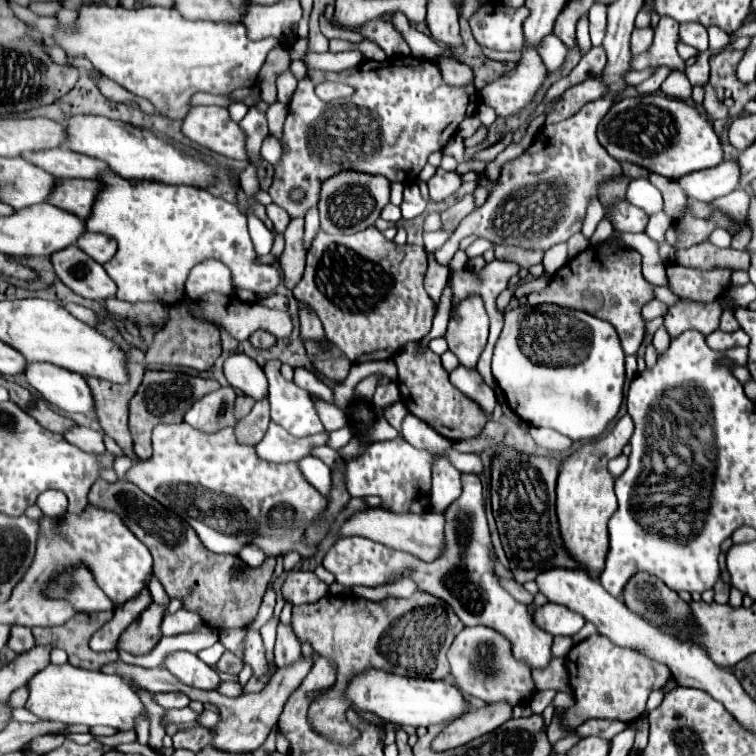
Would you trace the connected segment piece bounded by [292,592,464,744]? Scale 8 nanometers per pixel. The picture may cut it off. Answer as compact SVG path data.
M420 592L410 598L386 598L382 602L370 602L352 594L326 594L322 600L292 608L292 628L302 642L310 642L318 656L324 656L336 664L338 680L332 690L318 696L310 704L312 726L340 744L352 744L360 738L360 730L352 726L346 712L352 702L346 700L344 690L354 674L362 674L370 668L378 668L398 676L418 678L448 678L446 652L464 628L460 618L442 600L434 596L422 596Z

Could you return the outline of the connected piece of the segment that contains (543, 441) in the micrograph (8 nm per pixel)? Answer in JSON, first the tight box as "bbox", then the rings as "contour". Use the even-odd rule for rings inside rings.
{"bbox":[530,426,572,452],"contour":[[[532,426],[530,428],[530,436],[534,438],[534,442],[538,446],[542,446],[546,450],[554,450],[554,452],[562,452],[562,450],[572,446],[570,438],[558,434],[558,432],[550,430],[550,428],[536,428],[536,426]]]}

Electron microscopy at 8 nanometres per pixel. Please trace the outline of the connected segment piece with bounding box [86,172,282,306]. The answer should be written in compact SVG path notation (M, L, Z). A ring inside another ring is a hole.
M108 172L108 176L102 176L100 180L108 180L108 192L100 196L100 204L96 204L96 212L92 214L92 220L88 220L86 224L88 230L102 232L118 242L116 256L108 264L104 264L104 270L118 286L118 300L132 304L158 302L162 306L174 306L184 300L184 284L190 270L208 258L220 260L230 268L234 290L250 290L254 294L274 292L274 288L282 282L278 266L258 262L258 254L248 236L246 216L238 210L236 204L216 198L200 188L170 184L132 184L130 180L118 178L112 172Z

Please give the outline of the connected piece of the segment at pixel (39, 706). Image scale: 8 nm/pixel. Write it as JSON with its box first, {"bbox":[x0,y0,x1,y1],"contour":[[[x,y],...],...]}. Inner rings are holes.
{"bbox":[26,664,150,730],"contour":[[[48,664],[30,682],[30,696],[26,708],[44,720],[58,720],[62,724],[86,724],[86,726],[112,726],[116,730],[134,730],[138,718],[150,720],[150,712],[132,690],[132,686],[116,676],[104,672],[92,672],[76,668],[72,664],[54,666]]]}

